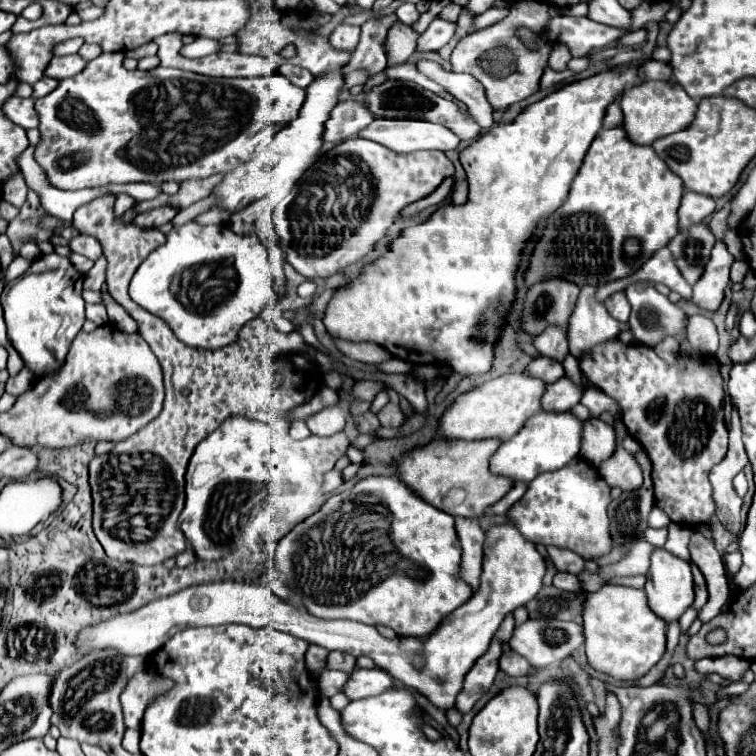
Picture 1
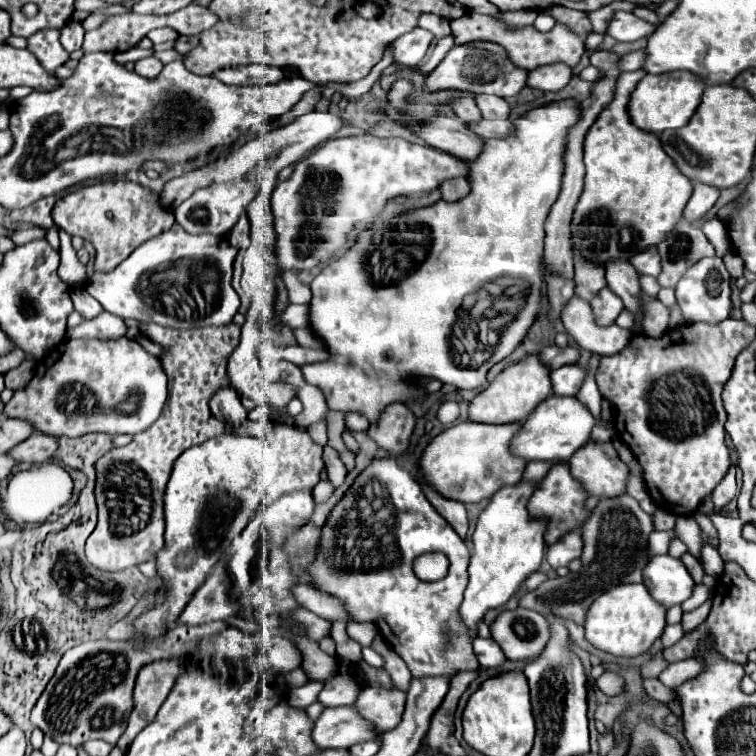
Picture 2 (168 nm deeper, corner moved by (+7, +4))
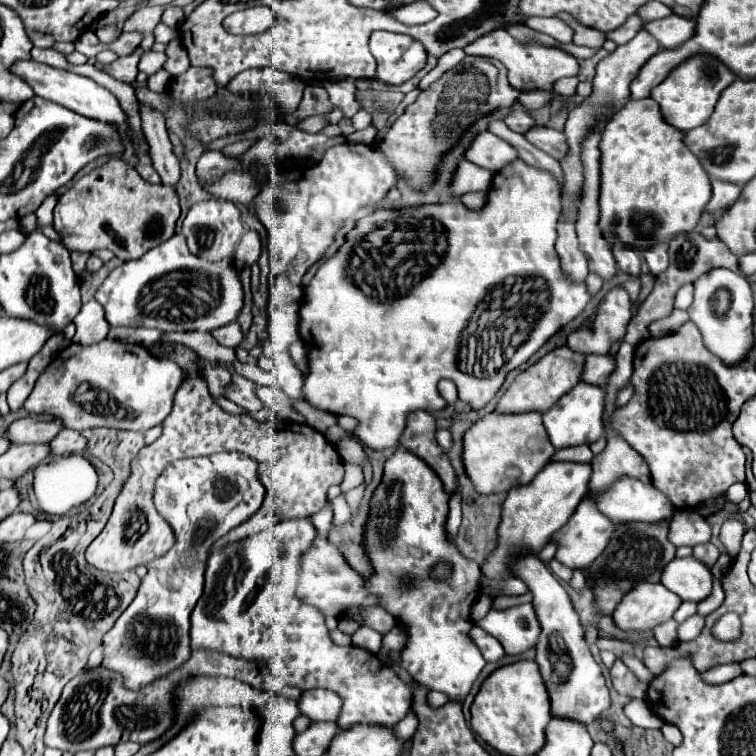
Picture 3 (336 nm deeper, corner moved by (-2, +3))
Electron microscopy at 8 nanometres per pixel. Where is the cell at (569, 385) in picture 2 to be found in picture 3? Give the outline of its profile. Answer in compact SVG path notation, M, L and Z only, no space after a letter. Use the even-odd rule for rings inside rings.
M595 354L587 356L583 372L581 372L581 382L603 386L607 384L607 378L613 372L613 368L615 368L613 356L595 356Z

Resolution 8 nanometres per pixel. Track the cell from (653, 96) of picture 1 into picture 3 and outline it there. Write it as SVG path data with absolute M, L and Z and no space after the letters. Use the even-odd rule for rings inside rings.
M695 56L695 58L689 58L687 62L679 64L669 74L669 78L665 78L659 86L655 86L651 90L651 98L659 102L661 114L667 124L675 126L681 132L687 132L709 120L709 116L713 114L715 102L719 100L721 90L725 90L733 80L735 80L735 76L731 74L731 70L727 70L717 58Z

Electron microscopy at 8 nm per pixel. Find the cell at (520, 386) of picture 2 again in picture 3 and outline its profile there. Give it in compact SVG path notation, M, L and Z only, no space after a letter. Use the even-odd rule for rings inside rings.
M567 346L555 348L545 354L539 362L519 372L515 382L507 388L507 392L499 398L495 412L499 414L523 414L523 412L547 412L565 392L569 392L575 384L579 384L583 368L583 356L571 352Z

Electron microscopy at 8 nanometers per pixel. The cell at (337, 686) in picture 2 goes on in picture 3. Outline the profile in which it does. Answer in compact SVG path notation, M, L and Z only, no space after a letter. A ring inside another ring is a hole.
M305 690L299 698L299 708L303 716L309 716L313 722L337 720L341 714L343 700L331 690Z

